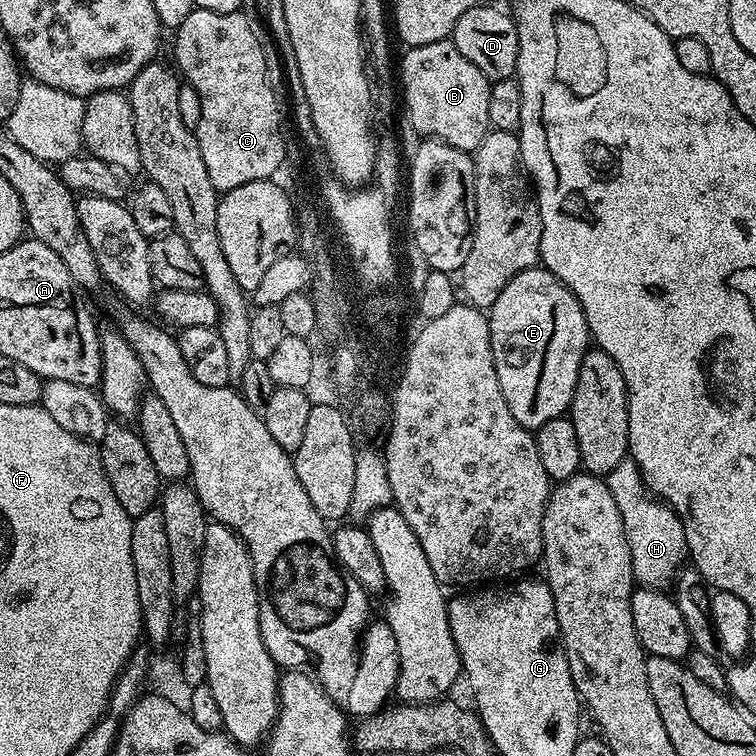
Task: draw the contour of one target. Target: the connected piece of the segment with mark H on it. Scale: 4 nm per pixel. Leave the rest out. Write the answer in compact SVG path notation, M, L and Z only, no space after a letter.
M630 458L618 462L606 479L610 494L614 494L614 503L618 505L618 514L622 514L622 526L630 542L635 583L645 588L667 589L675 581L676 573L685 567L688 556L686 534L678 514L663 500L646 494L640 478L640 467Z

